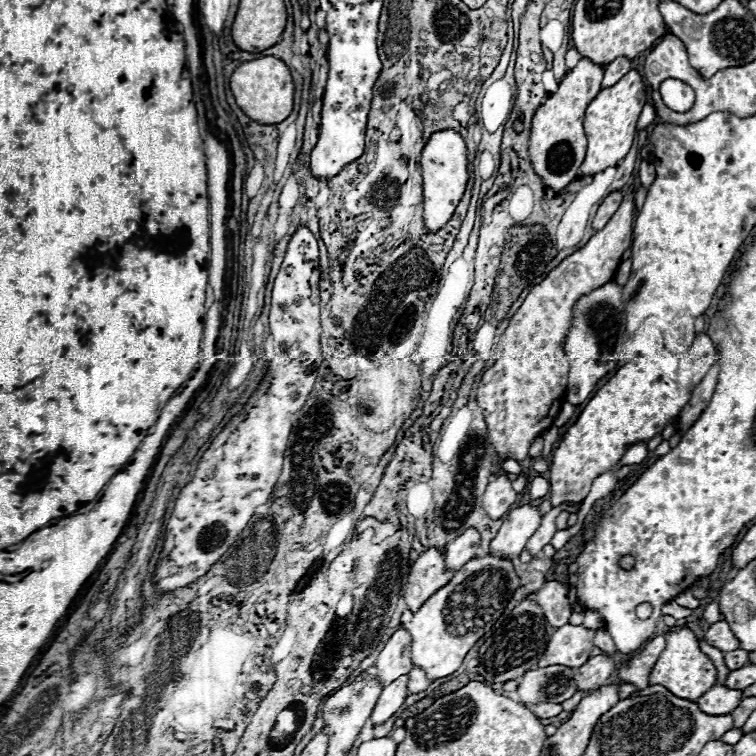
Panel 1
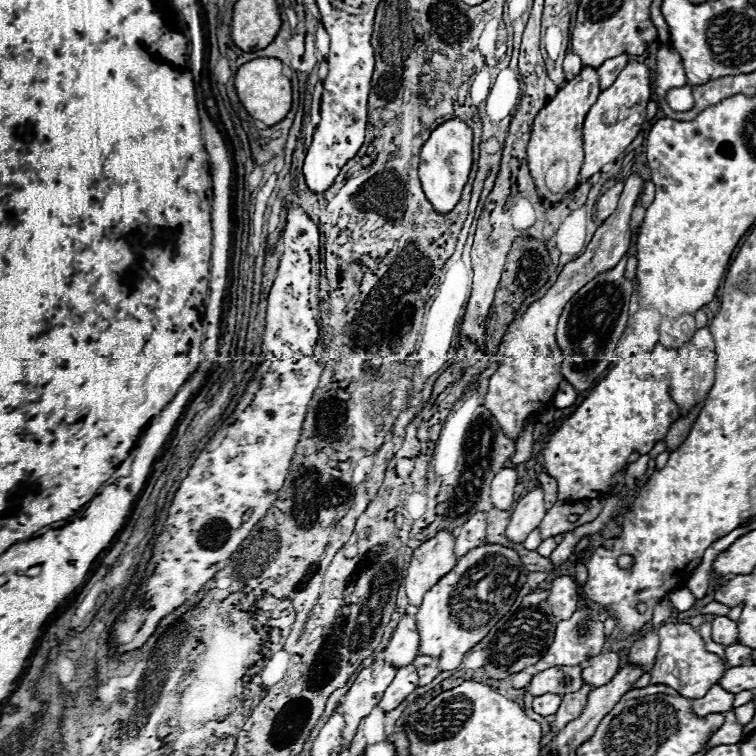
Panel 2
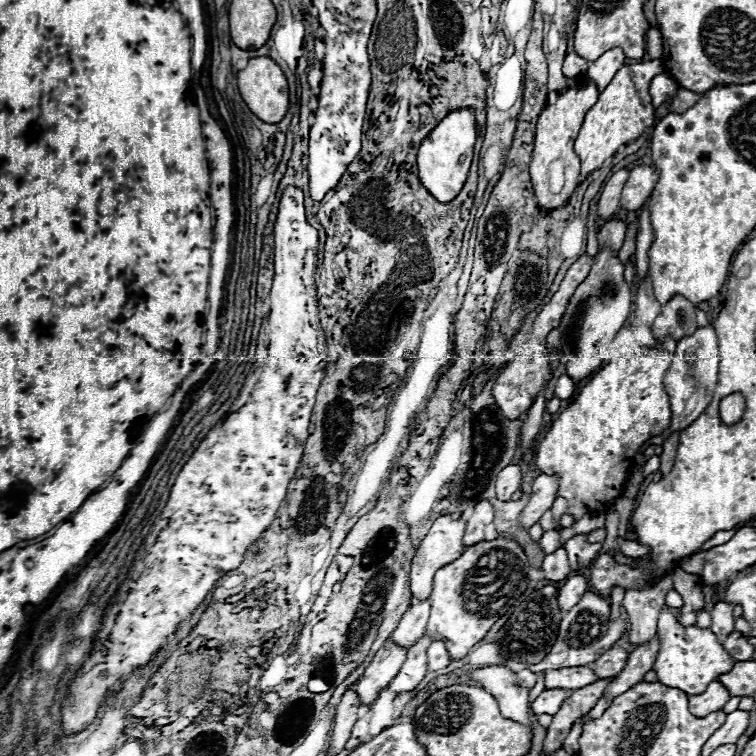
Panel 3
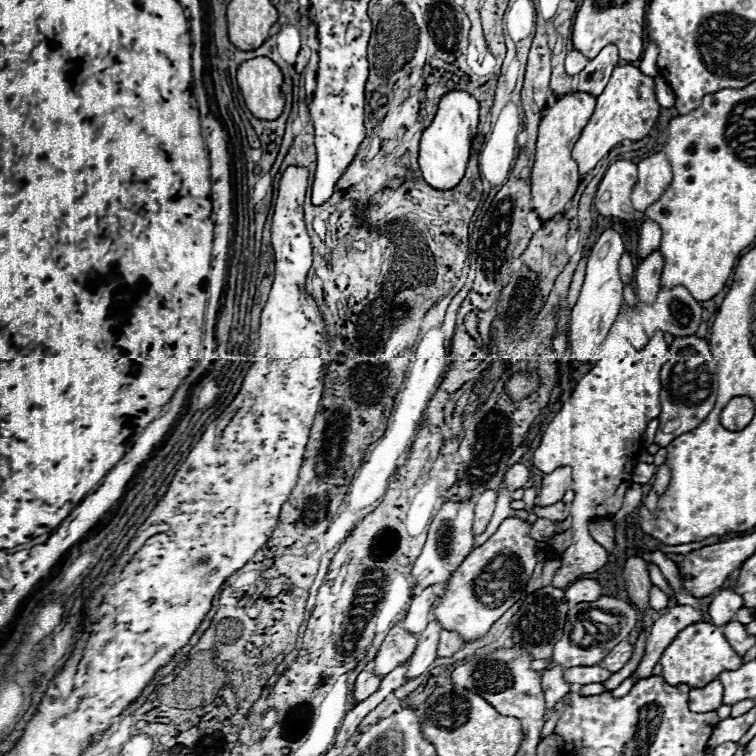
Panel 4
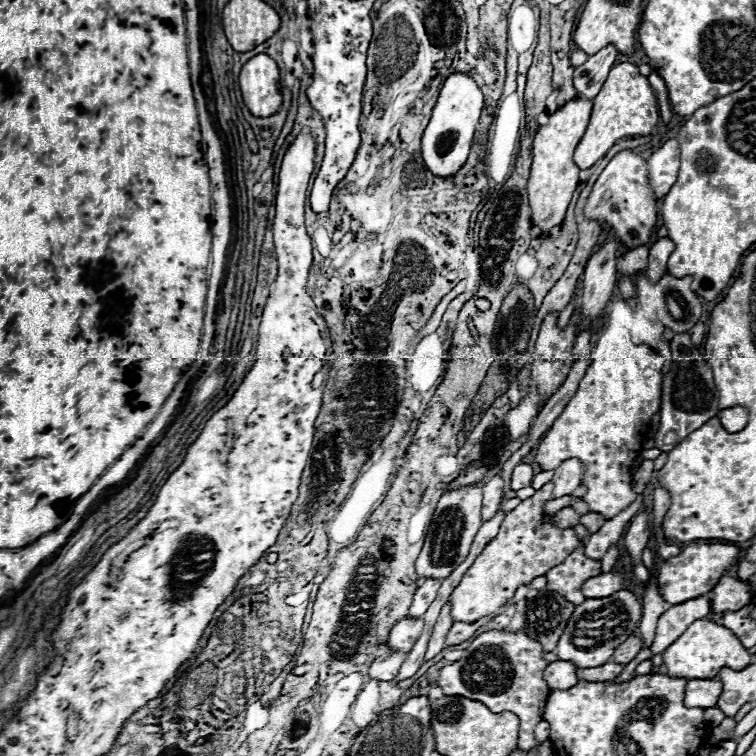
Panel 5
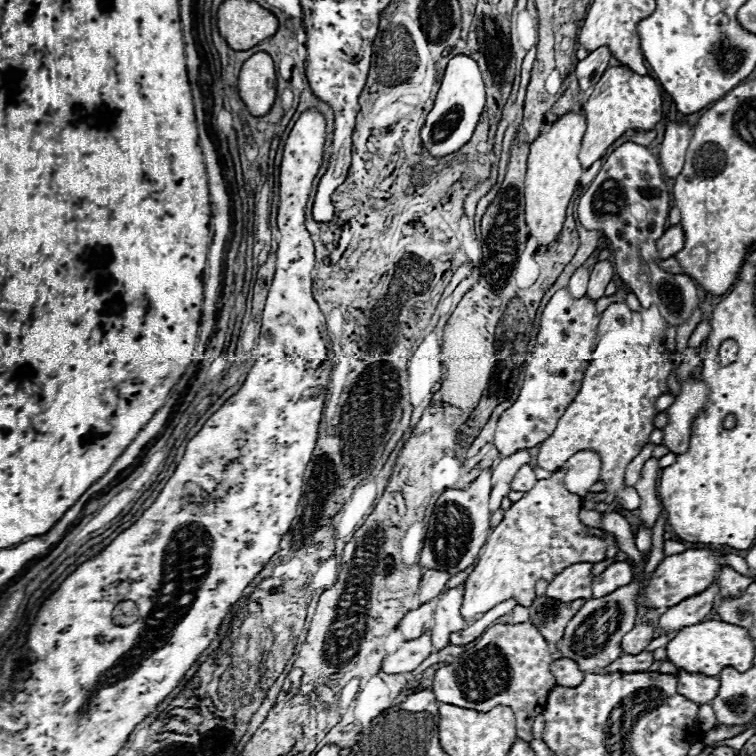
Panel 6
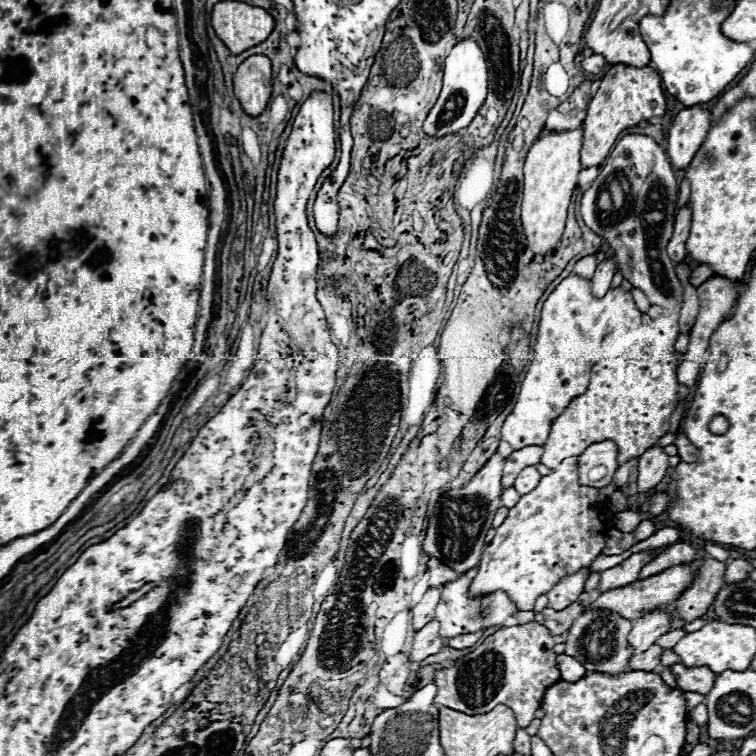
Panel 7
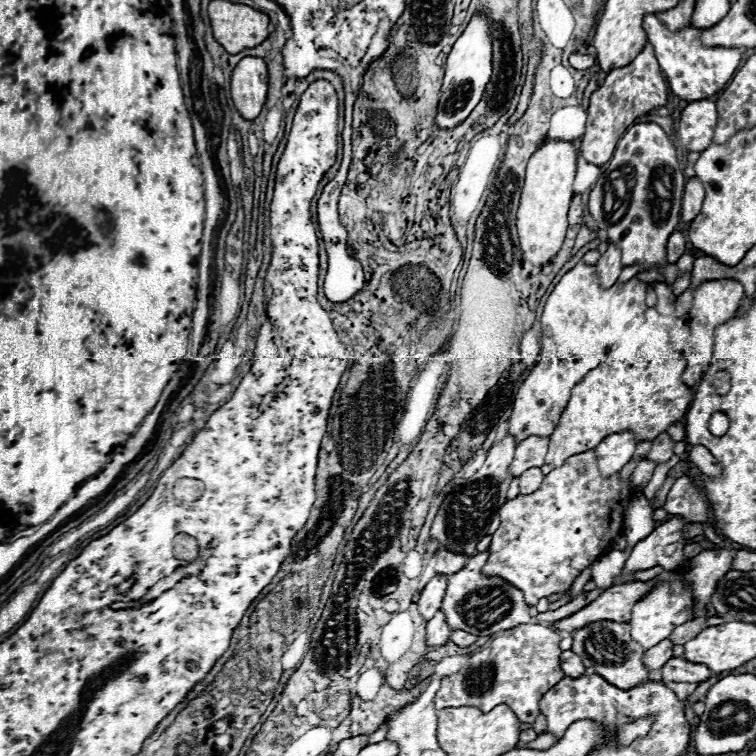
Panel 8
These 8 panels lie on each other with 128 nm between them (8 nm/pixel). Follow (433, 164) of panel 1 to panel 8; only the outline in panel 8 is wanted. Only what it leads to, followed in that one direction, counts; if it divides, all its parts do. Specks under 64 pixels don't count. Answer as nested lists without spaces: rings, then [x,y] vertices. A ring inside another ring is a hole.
[[[478,12],[478,14],[472,16],[468,28],[462,32],[462,36],[456,40],[452,52],[448,54],[444,86],[442,86],[442,98],[440,98],[440,104],[438,104],[434,124],[438,128],[448,130],[448,128],[454,128],[460,122],[464,122],[464,118],[468,118],[468,114],[480,102],[480,98],[484,94],[484,88],[486,88],[486,84],[490,80],[490,72],[492,72],[490,22],[482,12]]]

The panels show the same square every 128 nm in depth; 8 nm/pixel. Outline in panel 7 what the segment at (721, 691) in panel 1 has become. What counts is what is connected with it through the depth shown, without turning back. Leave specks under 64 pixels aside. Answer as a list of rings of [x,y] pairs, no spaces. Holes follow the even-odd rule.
[[[674,664],[670,666],[672,674],[676,676],[678,688],[682,692],[696,692],[696,694],[708,694],[708,690],[712,690],[714,682],[716,682],[716,674],[712,670],[708,670],[706,666],[698,666],[698,668],[686,668],[684,664]]]

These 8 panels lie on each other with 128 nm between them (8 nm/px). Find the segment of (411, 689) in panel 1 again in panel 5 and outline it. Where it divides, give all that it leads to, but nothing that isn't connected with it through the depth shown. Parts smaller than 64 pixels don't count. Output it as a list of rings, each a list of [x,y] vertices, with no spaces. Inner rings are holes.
[[[488,616],[488,618],[482,618],[482,620],[474,622],[474,624],[454,622],[454,624],[452,624],[452,628],[450,628],[450,632],[448,632],[448,636],[446,636],[446,646],[458,646],[458,644],[466,642],[470,636],[474,636],[474,632],[476,632],[482,624],[490,622],[492,618],[494,618],[494,616]]]

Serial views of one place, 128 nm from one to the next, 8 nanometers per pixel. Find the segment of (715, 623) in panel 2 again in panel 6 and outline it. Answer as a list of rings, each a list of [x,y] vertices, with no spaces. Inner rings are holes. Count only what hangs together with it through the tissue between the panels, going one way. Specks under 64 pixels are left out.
[[[722,568],[718,576],[718,586],[720,586],[720,596],[722,598],[736,598],[736,594],[744,594],[744,590],[752,584],[754,580],[748,576],[738,574],[732,568]]]

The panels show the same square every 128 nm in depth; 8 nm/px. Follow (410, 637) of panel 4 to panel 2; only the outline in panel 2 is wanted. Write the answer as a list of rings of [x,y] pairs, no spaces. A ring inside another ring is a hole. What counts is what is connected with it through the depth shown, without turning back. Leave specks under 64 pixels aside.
[[[376,660],[372,666],[360,670],[358,678],[336,706],[336,710],[340,710],[340,714],[344,716],[342,750],[346,750],[352,744],[360,720],[376,708],[394,676],[396,668],[388,666],[384,660]]]

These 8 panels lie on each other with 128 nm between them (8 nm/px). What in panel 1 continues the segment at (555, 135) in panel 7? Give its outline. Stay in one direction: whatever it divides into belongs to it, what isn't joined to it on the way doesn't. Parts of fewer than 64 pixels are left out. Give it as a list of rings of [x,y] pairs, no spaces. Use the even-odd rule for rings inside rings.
[[[582,58],[576,68],[566,72],[556,92],[548,96],[548,100],[534,114],[530,131],[530,161],[534,172],[544,180],[548,188],[554,192],[564,190],[570,182],[578,178],[578,170],[586,156],[586,134],[582,128],[584,112],[588,102],[596,98],[600,92],[600,84],[604,78],[604,66],[594,64],[588,58]]]

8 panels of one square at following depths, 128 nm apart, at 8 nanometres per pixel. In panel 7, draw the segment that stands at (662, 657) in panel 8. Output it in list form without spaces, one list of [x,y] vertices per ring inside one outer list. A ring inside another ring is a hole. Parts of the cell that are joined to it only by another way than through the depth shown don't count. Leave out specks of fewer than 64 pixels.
[[[652,644],[646,652],[642,654],[634,654],[628,660],[628,670],[644,670],[644,672],[652,672],[658,664],[660,664],[660,656],[662,656],[662,648]]]

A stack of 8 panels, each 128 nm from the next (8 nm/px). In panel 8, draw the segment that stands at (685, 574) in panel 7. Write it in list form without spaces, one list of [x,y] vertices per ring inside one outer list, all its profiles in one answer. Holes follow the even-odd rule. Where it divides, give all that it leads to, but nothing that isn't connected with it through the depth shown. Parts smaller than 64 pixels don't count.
[[[626,582],[606,588],[594,602],[590,602],[584,610],[578,610],[576,614],[560,620],[554,624],[554,628],[574,632],[590,622],[596,620],[614,620],[614,622],[630,622],[632,618],[632,606],[644,598],[644,594],[650,594],[656,588],[656,582]]]

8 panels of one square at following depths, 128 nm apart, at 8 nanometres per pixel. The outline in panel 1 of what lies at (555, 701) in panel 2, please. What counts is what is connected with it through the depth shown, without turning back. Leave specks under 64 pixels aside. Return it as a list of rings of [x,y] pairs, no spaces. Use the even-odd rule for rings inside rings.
[[[544,702],[544,704],[538,704],[532,708],[532,712],[538,716],[538,718],[554,718],[562,712],[562,706],[560,704],[552,704],[552,702]]]

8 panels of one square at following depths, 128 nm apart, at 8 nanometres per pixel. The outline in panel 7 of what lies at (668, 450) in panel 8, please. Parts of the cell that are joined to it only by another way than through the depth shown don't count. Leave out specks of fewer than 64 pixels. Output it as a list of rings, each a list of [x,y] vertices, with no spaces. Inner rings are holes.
[[[650,448],[640,456],[638,464],[638,492],[650,492],[664,478],[668,470],[668,454],[662,448]]]

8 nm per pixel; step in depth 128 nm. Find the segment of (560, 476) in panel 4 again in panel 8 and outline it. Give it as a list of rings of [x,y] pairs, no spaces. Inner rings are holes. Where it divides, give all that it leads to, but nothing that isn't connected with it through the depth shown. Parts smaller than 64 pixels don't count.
[[[630,432],[622,434],[610,434],[604,438],[594,450],[598,456],[598,470],[604,476],[612,476],[622,470],[624,464],[630,462],[634,450],[636,450],[636,440]]]

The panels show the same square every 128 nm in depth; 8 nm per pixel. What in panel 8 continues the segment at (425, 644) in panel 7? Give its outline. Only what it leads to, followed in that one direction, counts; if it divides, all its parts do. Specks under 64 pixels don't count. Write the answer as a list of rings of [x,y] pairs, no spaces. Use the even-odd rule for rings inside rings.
[[[438,612],[432,620],[428,620],[428,624],[426,624],[426,644],[430,648],[444,646],[450,640],[450,634],[452,634],[452,630],[446,624],[444,612]]]

